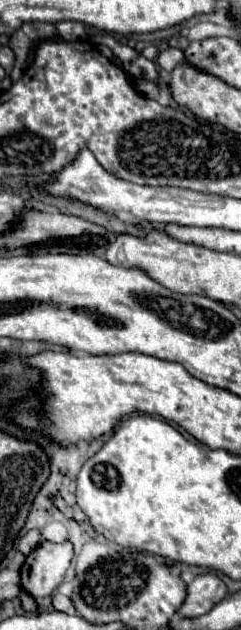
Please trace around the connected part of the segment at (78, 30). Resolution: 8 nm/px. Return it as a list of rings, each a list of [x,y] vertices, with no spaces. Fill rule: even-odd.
[[[72,20],[58,22],[56,24],[56,32],[58,32],[58,36],[62,40],[80,40],[80,38],[84,38],[84,24],[72,22]]]

